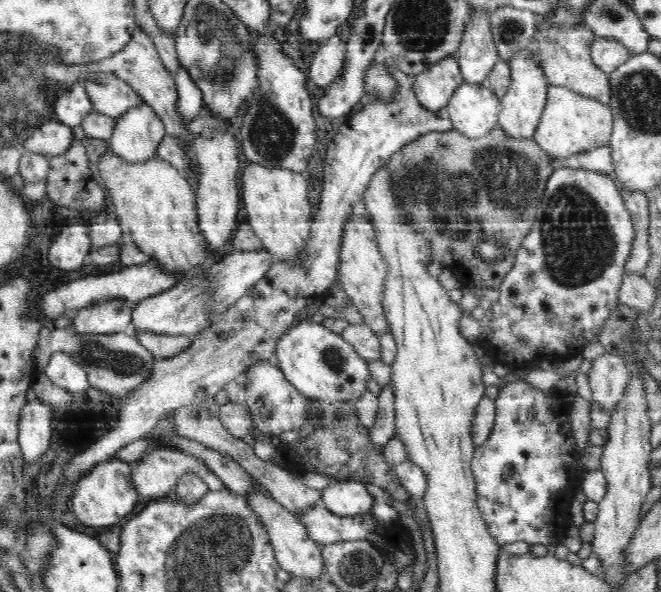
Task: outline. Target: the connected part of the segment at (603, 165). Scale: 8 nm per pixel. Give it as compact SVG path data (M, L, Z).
M602 146L589 151L572 154L566 156L566 158L557 158L556 156L549 156L549 158L550 165L552 165L554 170L560 168L574 168L607 175L613 171L611 154L612 152L608 146Z

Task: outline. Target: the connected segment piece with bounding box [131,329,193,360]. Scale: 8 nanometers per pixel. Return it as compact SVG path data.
M138 329L131 332L140 341L140 344L151 352L157 359L167 359L182 352L192 340L193 336L160 334L148 330Z

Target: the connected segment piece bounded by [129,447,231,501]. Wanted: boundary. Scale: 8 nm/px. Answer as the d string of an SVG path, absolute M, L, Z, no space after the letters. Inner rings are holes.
M152 448L143 457L140 457L133 464L130 464L129 468L129 480L132 483L133 490L136 491L137 496L144 499L161 500L164 499L167 494L170 494L170 490L175 490L180 475L187 470L196 471L200 474L204 481L208 483L209 490L212 492L231 492L231 490L220 482L215 476L212 476L205 466L202 466L199 462L196 462L193 458L182 454L181 452L174 452L167 448Z

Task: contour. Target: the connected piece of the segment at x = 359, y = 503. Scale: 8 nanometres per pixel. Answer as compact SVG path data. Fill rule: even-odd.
M346 479L328 484L321 497L325 507L336 516L360 516L374 508L372 489L362 481Z

